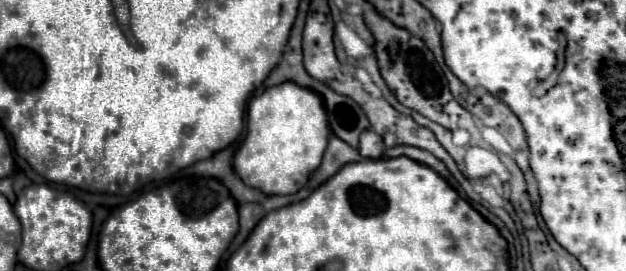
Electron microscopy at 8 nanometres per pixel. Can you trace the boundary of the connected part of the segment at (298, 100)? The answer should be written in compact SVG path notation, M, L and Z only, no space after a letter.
M282 82L266 88L248 106L248 134L234 156L234 170L244 184L266 194L296 194L320 166L328 146L328 116L318 92Z

